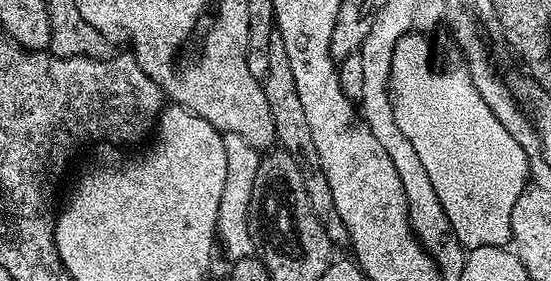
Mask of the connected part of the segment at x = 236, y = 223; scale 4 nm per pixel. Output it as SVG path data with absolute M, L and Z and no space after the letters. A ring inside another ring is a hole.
M223 134L225 143L225 188L221 190L221 203L217 207L215 232L221 240L221 249L227 252L228 262L234 263L252 256L257 249L253 236L253 202L257 197L257 167L260 150L254 149L241 135Z

